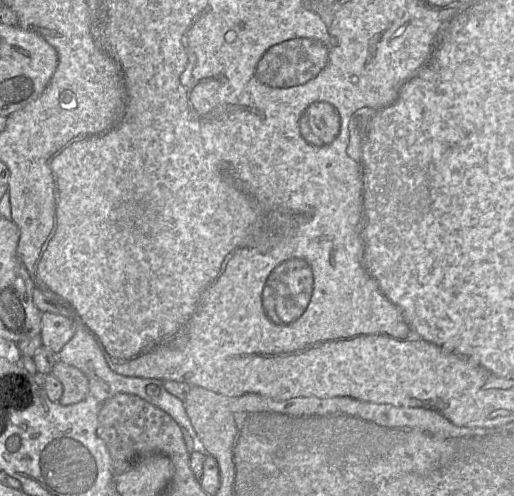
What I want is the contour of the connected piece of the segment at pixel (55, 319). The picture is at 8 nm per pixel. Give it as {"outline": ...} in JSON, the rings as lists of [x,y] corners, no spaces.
{"outline":[[[42,312],[41,338],[42,347],[58,354],[63,346],[74,336],[78,321],[74,322],[64,315]]]}

